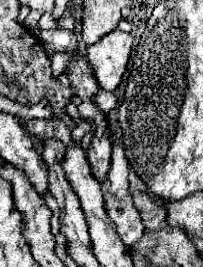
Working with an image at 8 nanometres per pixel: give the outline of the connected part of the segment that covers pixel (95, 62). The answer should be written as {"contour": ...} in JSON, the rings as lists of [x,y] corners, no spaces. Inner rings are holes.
{"contour":[[[114,29],[100,43],[88,47],[88,63],[94,69],[94,77],[104,91],[114,91],[126,71],[126,63],[132,49],[132,35]]]}

